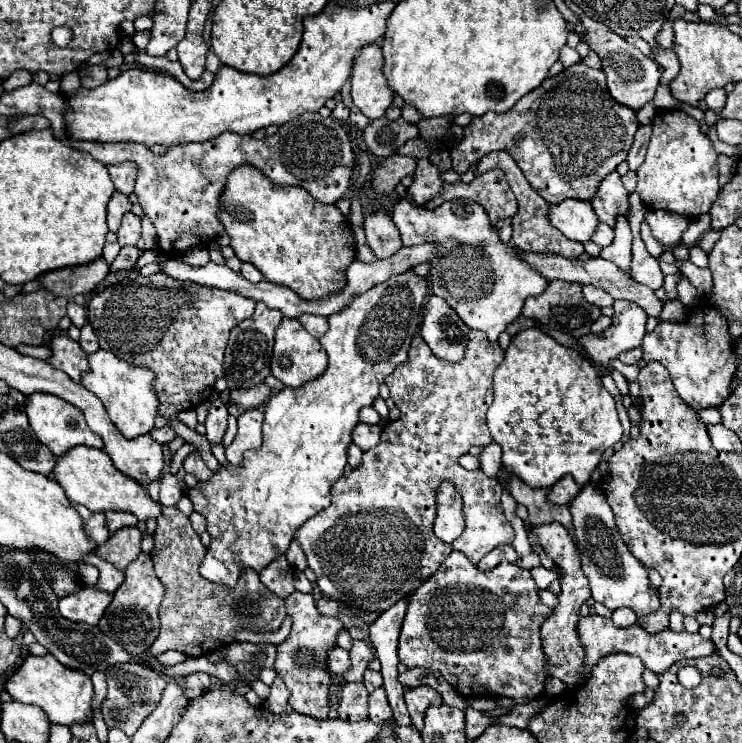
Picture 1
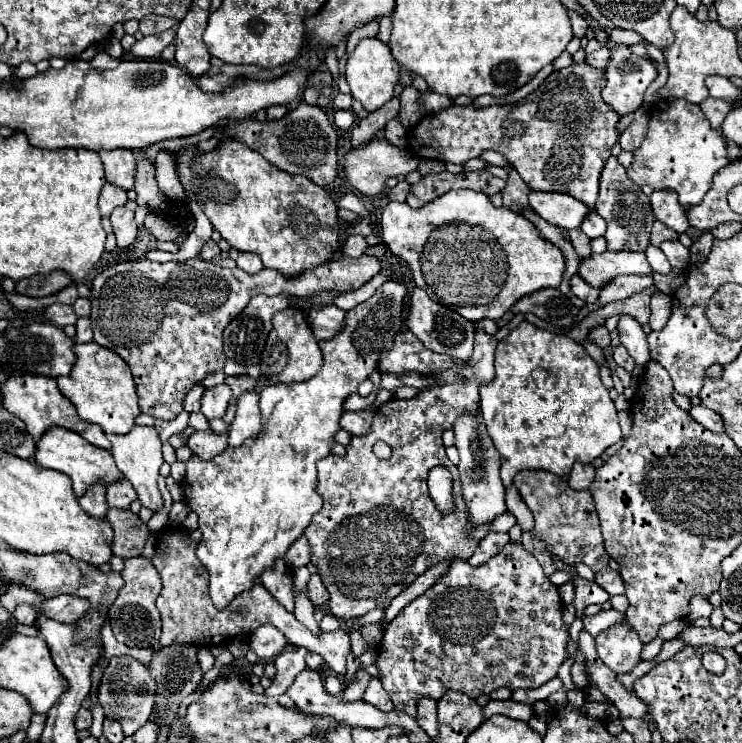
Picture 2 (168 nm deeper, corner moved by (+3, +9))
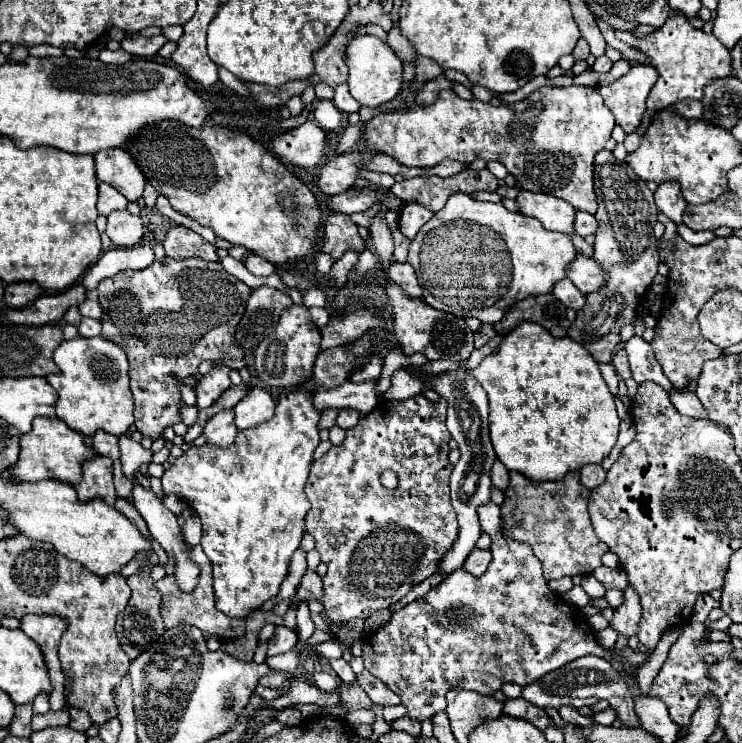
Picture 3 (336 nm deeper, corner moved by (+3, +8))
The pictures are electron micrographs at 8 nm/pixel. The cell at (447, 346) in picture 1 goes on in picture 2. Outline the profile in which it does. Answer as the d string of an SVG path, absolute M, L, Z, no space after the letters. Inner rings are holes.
M421 289L411 291L407 329L429 349L435 353L443 353L449 357L459 357L469 361L473 355L473 323L463 319L453 309L447 309L435 301L425 301L425 293Z

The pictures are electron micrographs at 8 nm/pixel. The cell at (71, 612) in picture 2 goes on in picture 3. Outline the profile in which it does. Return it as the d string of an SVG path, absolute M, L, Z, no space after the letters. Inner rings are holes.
M27 614L21 620L21 630L33 638L45 656L45 662L49 666L49 674L53 678L53 694L49 696L51 710L61 710L65 706L65 674L61 672L59 658L57 658L57 646L61 634L67 630L67 620L57 614Z

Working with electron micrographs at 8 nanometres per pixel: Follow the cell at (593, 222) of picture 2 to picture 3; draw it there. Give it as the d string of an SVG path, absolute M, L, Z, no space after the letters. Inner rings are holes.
M577 212L577 218L575 218L575 234L579 234L579 236L591 236L591 234L595 234L595 230L597 230L597 220L595 220L595 216L591 216L591 214L587 214L587 212Z

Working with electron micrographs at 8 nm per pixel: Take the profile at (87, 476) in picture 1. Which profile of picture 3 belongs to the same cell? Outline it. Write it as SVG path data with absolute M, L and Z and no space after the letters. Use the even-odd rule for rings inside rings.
M35 418L33 430L21 436L19 462L15 466L11 466L9 472L13 474L13 478L17 478L21 482L39 482L39 480L55 478L61 482L77 484L83 476L83 462L93 460L95 456L97 456L95 450L83 442L83 436L79 432L71 430L69 426L65 426L65 422L61 422L59 418L55 418L55 420Z

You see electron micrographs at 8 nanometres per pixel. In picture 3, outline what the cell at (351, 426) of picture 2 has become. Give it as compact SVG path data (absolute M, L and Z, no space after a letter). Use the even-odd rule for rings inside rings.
M343 408L341 412L339 412L339 416L337 416L337 426L339 428L343 428L343 430L349 430L349 428L353 428L357 422L359 422L359 412L357 410L353 410L353 408Z

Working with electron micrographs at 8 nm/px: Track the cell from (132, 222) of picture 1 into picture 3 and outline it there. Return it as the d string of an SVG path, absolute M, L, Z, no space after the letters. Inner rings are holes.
M127 210L121 212L113 212L107 216L107 236L111 238L111 242L119 248L131 248L135 246L141 236L143 236L143 228L141 228L141 218L129 214Z

